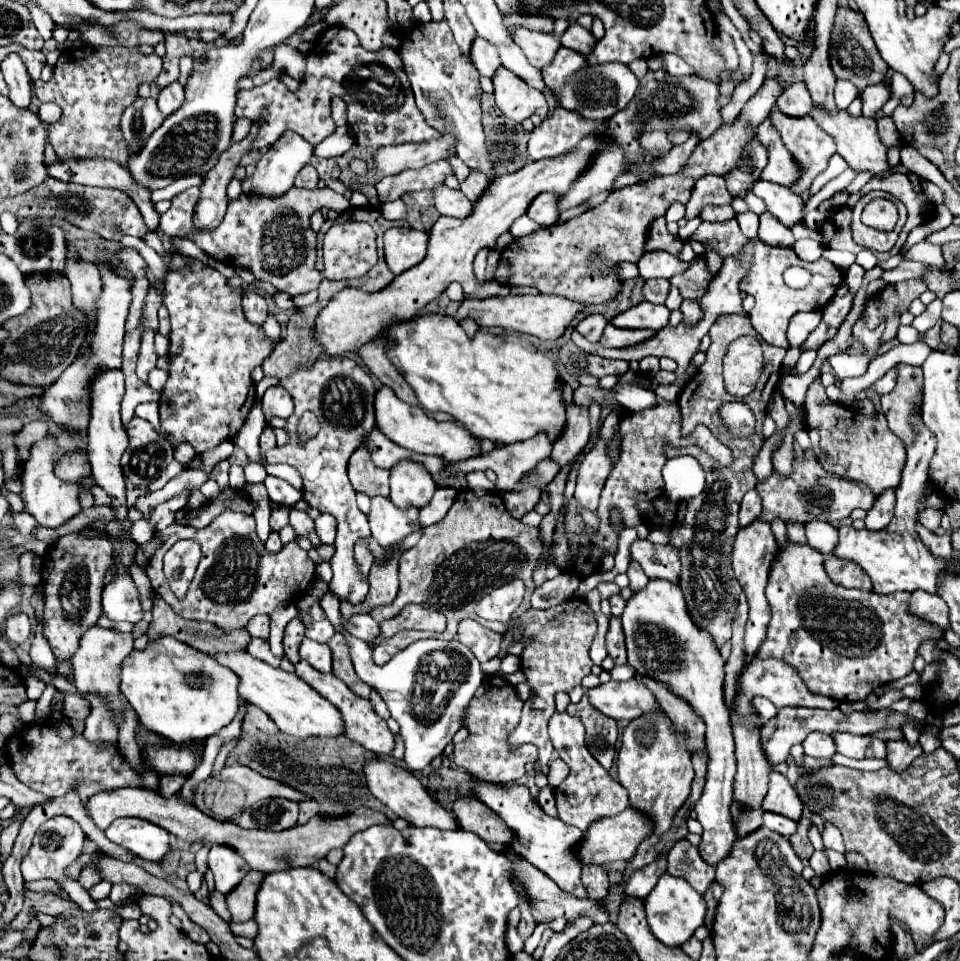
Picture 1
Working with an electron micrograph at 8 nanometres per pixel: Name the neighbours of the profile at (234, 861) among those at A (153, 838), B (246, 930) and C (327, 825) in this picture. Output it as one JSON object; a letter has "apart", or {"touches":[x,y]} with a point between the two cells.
{"A":"apart","B":"apart","C":{"touches":[235,850]}}

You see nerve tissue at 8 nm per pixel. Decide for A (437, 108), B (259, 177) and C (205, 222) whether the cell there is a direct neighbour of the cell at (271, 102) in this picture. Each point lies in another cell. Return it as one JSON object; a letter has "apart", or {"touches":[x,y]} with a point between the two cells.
{"A":{"touches":[414,96]},"B":{"touches":[297,134]},"C":{"touches":[255,133]}}

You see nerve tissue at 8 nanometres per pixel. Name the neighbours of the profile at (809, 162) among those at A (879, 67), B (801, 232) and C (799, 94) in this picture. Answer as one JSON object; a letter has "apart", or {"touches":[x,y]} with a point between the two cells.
{"A":"apart","B":"apart","C":{"touches":[789,115]}}

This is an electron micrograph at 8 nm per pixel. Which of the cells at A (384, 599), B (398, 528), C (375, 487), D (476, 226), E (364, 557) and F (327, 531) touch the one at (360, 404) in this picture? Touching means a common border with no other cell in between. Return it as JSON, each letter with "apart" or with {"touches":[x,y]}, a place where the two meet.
{"A":{"touches":[362,600]},"B":{"touches":[369,525]},"C":{"touches":[347,471]},"D":{"touches":[338,355]},"E":{"touches":[354,559]},"F":{"touches":[336,523]}}

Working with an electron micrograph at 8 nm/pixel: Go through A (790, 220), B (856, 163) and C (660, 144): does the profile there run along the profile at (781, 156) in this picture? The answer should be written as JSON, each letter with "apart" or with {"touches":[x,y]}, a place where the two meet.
{"A":{"touches":[775,183]},"B":"apart","C":"apart"}

